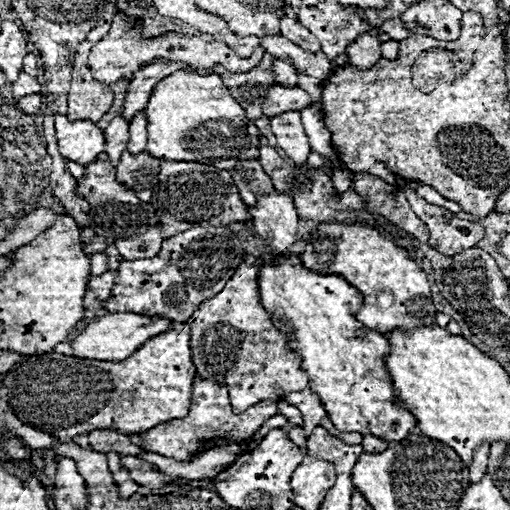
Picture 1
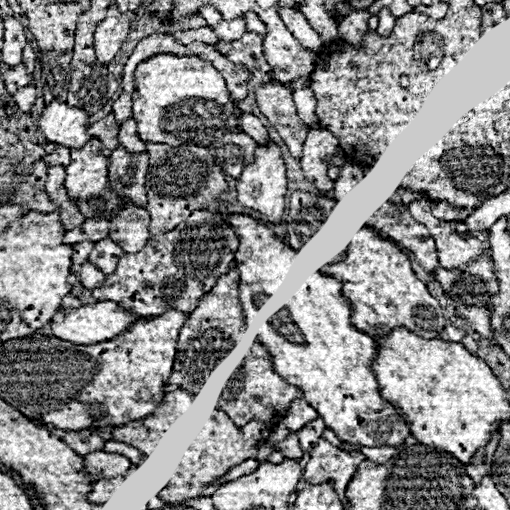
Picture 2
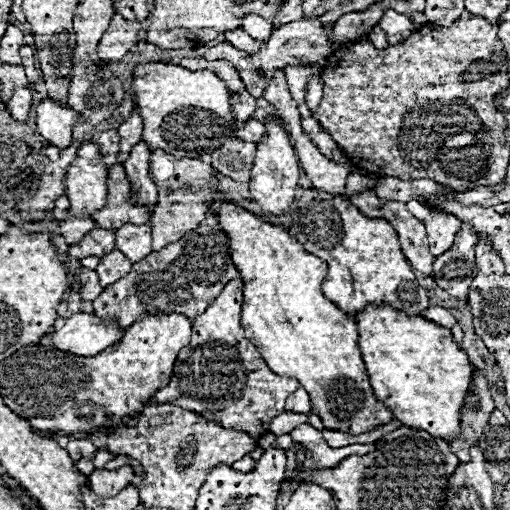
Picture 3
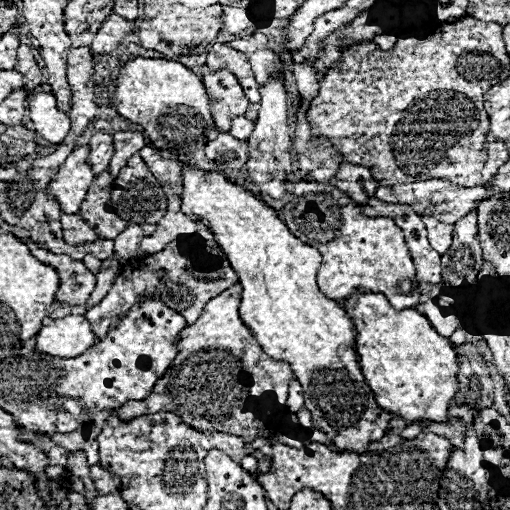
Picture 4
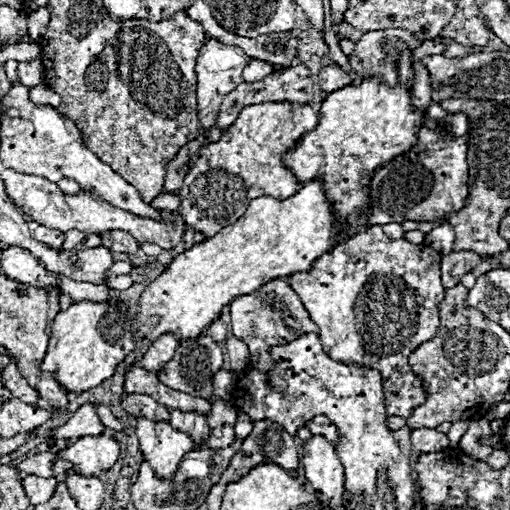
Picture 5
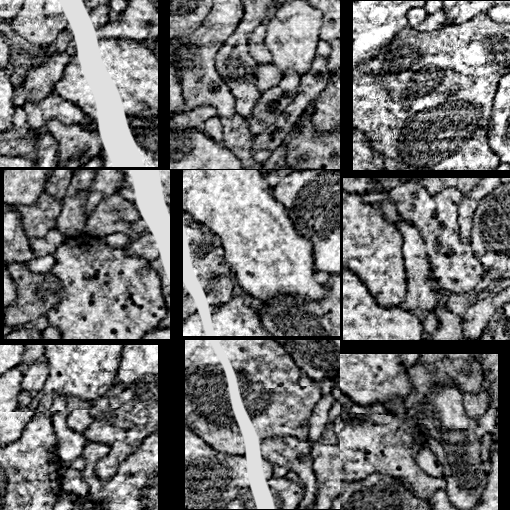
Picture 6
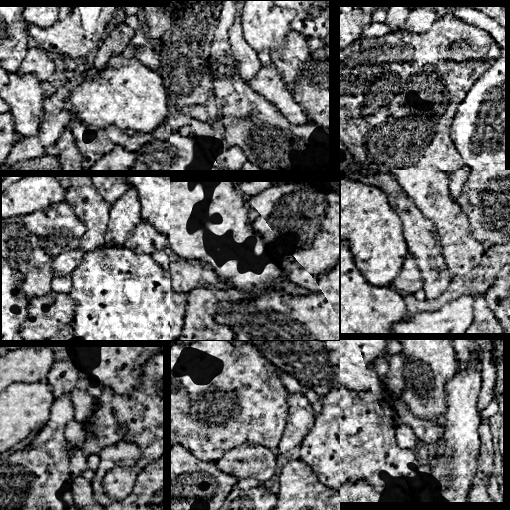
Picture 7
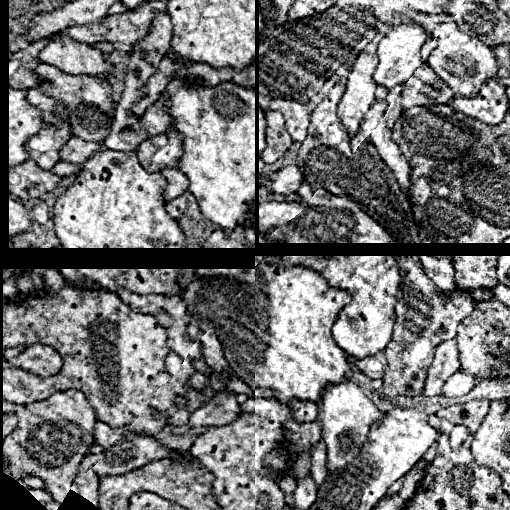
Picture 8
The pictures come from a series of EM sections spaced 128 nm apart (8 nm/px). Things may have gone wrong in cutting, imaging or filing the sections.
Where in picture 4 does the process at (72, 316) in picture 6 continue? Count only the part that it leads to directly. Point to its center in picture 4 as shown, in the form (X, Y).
(44, 394)

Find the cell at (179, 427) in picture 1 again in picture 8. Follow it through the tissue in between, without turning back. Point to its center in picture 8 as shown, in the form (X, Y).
(52, 437)

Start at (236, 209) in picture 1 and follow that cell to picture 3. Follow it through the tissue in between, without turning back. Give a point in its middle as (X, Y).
(185, 186)

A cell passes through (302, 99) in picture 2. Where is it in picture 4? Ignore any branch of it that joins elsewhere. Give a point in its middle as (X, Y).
(307, 83)

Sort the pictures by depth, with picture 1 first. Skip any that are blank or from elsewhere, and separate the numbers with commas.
1, 2, 3, 4, 5, 6, 7, 8

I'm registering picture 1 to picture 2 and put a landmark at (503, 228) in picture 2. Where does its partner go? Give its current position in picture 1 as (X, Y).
(500, 214)

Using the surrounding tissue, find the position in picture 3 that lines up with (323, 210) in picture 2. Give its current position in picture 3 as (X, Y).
(335, 221)

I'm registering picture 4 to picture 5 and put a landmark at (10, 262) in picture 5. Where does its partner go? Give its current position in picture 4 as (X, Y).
(226, 12)

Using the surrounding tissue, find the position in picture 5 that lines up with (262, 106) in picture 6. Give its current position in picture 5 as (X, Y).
(113, 237)

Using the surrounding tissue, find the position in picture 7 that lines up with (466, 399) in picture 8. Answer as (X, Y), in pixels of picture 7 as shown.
(504, 259)

